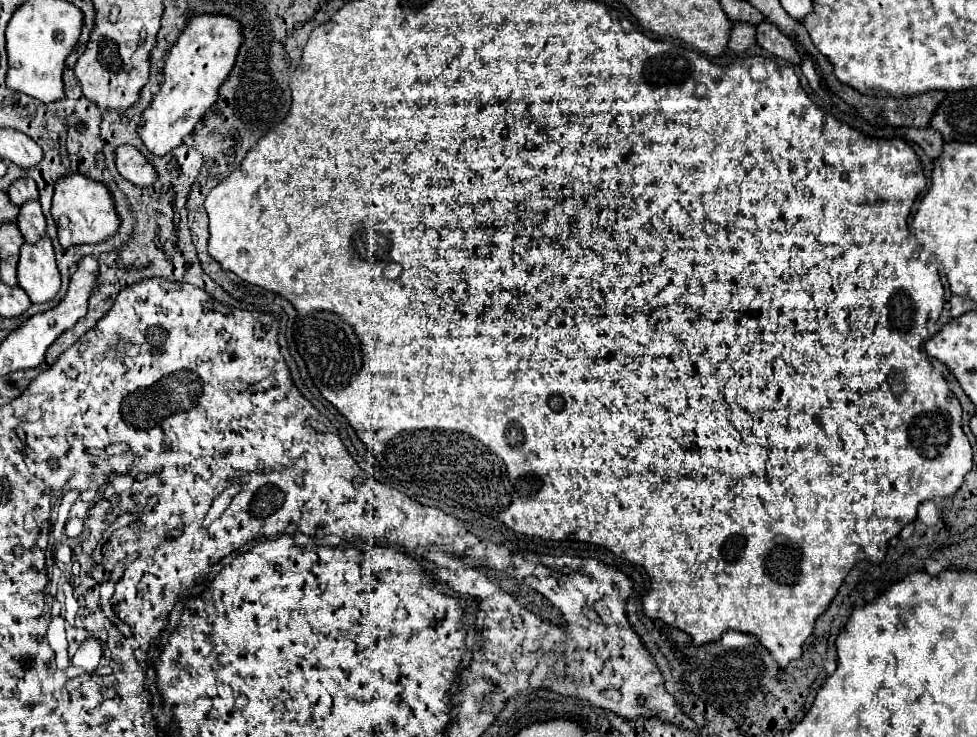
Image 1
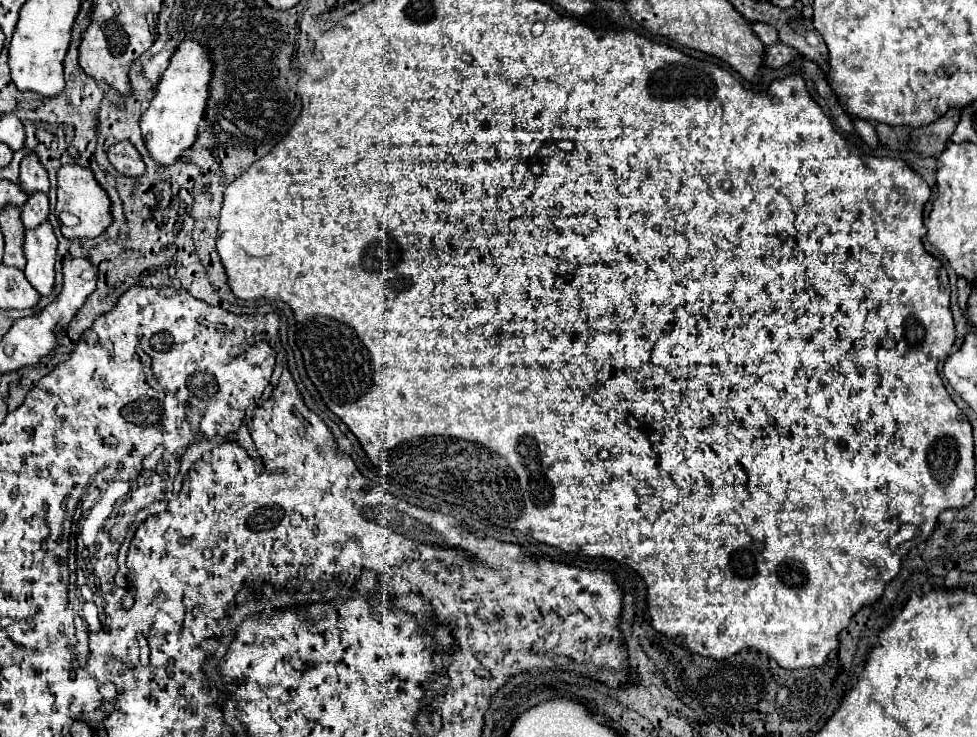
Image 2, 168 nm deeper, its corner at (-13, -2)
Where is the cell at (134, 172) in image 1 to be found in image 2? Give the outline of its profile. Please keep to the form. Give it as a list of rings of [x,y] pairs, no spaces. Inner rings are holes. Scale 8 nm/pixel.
[[[117,143],[109,149],[111,165],[127,177],[141,177],[145,173],[145,163],[139,151],[131,143]]]

